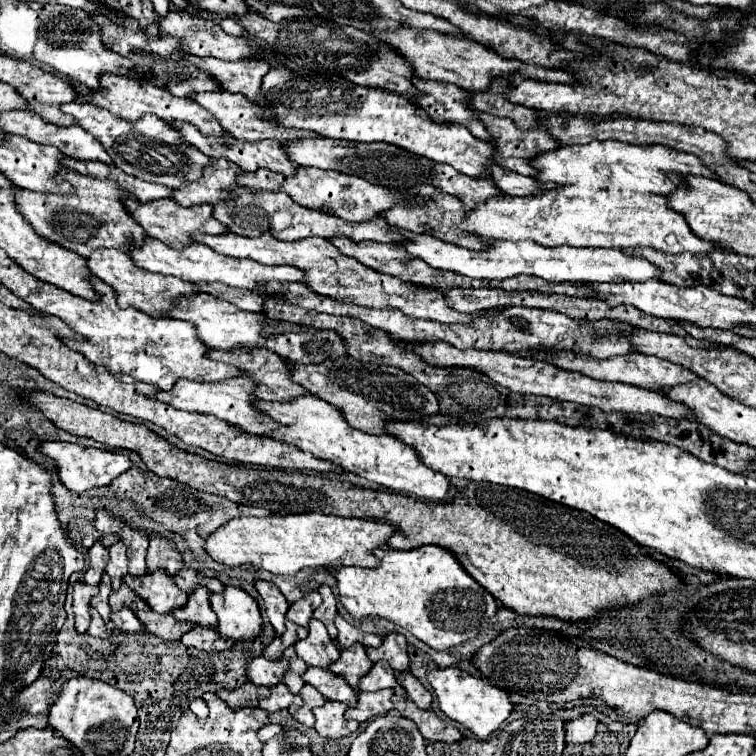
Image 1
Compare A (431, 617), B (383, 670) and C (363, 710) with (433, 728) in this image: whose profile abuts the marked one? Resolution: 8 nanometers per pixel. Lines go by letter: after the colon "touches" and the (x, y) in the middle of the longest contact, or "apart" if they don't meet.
A: apart
B: touches (399, 696)
C: touches (392, 703)

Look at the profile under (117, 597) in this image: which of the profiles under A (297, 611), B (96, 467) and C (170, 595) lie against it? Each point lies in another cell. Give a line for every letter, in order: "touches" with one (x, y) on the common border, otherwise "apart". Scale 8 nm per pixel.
A: apart
B: apart
C: touches (136, 593)

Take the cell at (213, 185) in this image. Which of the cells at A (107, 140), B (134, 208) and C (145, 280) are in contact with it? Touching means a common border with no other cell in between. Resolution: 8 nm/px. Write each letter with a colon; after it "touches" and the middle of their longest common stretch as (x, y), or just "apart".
A: touches (194, 179)
B: touches (189, 206)
C: apart

